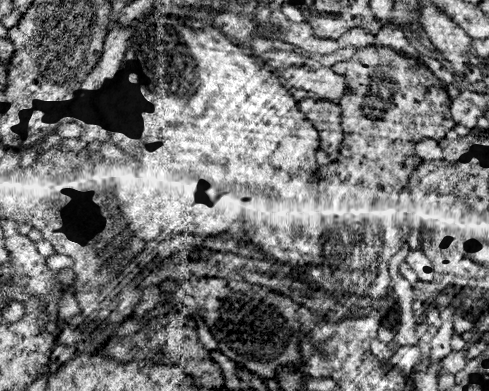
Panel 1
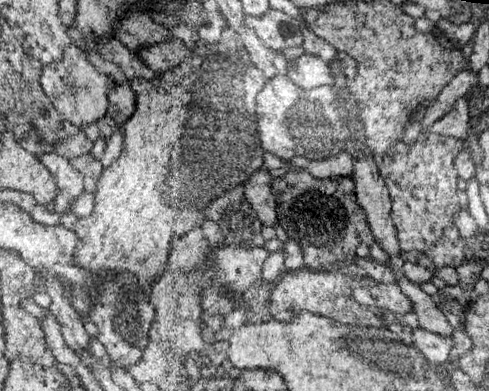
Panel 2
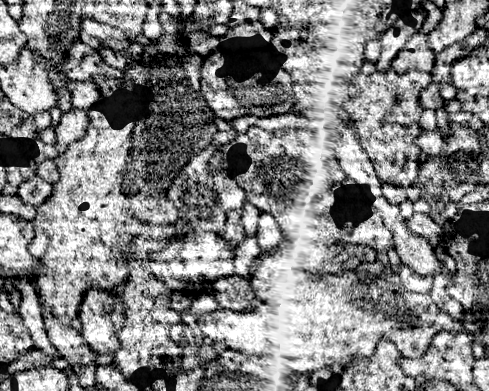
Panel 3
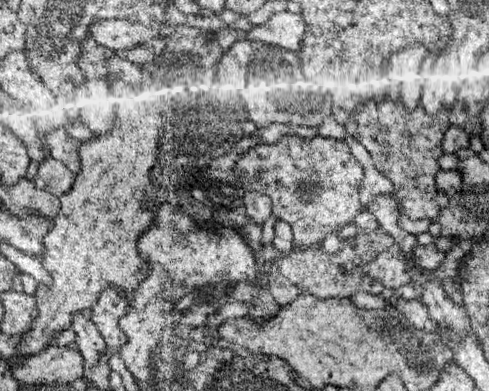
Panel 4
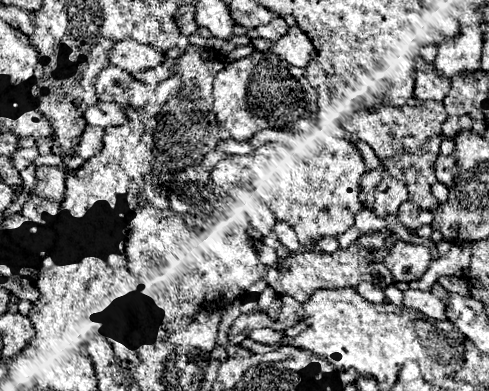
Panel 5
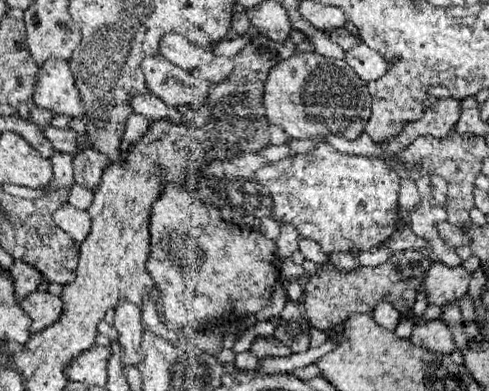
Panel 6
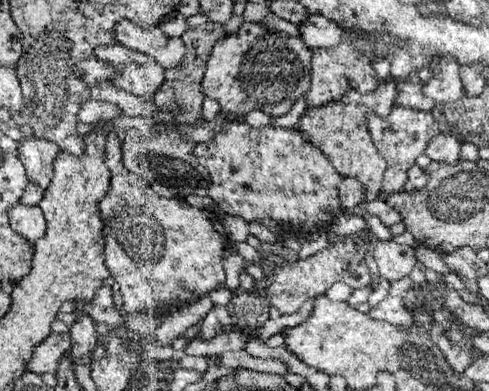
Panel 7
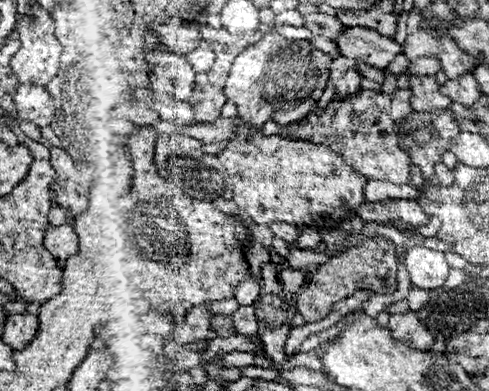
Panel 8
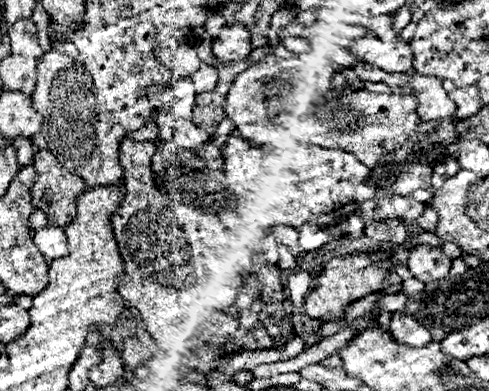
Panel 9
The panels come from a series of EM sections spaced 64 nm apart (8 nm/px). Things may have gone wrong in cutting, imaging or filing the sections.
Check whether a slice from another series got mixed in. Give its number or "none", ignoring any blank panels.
1

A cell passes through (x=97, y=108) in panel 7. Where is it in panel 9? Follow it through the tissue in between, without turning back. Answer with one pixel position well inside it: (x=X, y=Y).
(x=149, y=132)

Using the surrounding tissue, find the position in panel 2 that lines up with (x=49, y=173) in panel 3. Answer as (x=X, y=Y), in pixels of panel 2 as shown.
(x=90, y=189)

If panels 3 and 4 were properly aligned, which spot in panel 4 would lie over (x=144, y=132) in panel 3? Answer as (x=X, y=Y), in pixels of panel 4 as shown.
(x=173, y=130)

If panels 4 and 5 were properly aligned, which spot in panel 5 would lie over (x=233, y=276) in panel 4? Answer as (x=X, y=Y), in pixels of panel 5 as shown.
(x=241, y=274)

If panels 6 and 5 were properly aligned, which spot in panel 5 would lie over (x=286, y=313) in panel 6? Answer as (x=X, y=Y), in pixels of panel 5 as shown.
(x=268, y=296)

